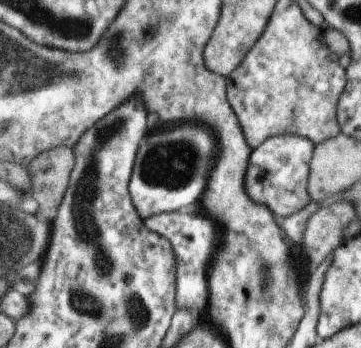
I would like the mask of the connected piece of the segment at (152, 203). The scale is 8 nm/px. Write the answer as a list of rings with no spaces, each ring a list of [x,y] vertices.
[[[181,123],[171,129],[147,134],[137,153],[130,180],[130,196],[142,219],[163,212],[179,211],[197,201],[207,187],[207,177],[217,155],[217,139],[205,125]]]

